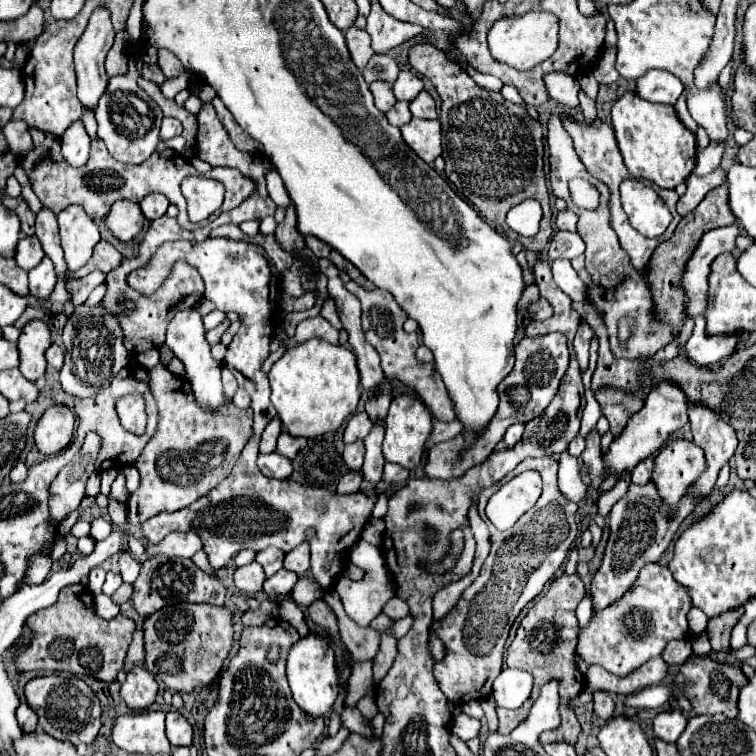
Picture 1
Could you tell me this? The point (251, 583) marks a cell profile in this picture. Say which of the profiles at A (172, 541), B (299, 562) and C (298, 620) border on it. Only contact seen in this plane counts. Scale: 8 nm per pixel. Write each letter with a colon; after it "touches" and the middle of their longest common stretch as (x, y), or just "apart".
A: apart
B: apart
C: apart

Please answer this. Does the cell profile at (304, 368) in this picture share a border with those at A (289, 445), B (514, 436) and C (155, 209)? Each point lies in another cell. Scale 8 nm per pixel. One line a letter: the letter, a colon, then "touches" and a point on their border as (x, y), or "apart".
A: touches (293, 435)
B: apart
C: apart

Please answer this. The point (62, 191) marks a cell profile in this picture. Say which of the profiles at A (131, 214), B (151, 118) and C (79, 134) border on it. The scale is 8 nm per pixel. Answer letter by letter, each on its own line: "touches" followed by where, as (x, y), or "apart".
A: touches (120, 199)
B: touches (121, 161)
C: touches (67, 161)

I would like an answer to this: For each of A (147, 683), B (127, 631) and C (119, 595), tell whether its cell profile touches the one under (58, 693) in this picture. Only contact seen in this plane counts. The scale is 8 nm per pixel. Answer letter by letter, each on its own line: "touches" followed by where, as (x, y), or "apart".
A: apart
B: touches (65, 672)
C: apart

